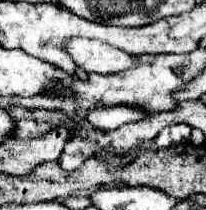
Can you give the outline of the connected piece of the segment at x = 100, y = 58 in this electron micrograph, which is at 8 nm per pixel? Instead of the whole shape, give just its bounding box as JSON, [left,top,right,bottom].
[64,37,134,75]

